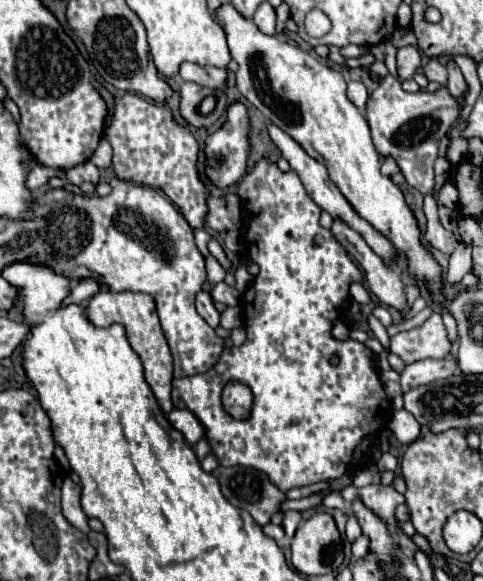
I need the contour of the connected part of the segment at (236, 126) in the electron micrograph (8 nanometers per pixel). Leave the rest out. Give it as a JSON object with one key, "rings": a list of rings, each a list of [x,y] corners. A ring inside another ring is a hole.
{"rings":[[[241,103],[227,107],[227,123],[207,137],[205,147],[205,173],[217,187],[227,187],[237,183],[245,175],[247,157],[249,157],[249,141],[247,141],[249,121],[247,121],[247,109]]]}

